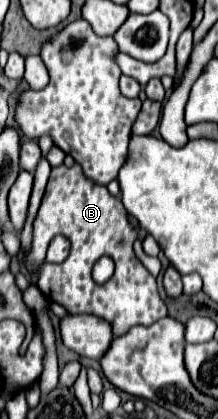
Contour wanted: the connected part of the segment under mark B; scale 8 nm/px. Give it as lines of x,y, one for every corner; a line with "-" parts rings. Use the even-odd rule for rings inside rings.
55,166
51,168
51,176
43,194
41,208
33,222
33,248
27,256
27,262
39,266
39,290
51,302
57,302
69,310
69,314
93,314
105,318
113,326
115,336
123,336
129,328
141,324
151,326
163,316
167,316
165,302
157,292
155,276
147,272
141,260
135,256
133,242
139,232
127,222
127,212
121,200
113,198
109,190
101,184
91,182
83,176
81,166
73,168
-
57,236
65,236
71,242
71,252
65,262
51,264
45,262
45,254
49,242
-
109,256
115,262
115,272
111,282
95,284
91,278
93,264
101,258

